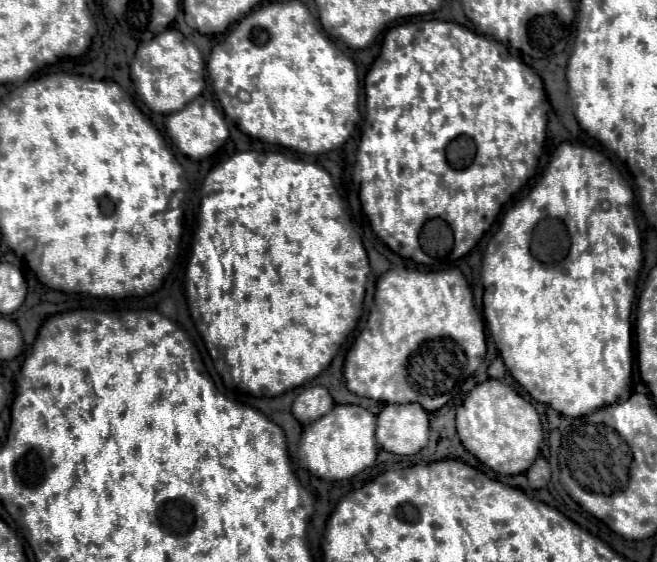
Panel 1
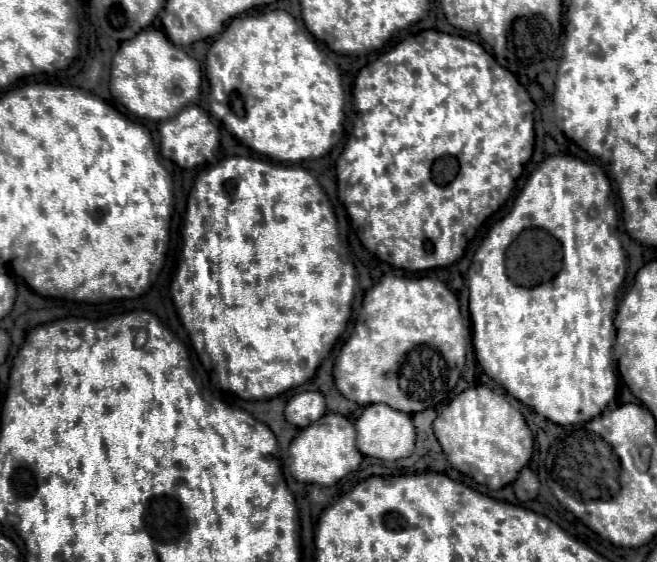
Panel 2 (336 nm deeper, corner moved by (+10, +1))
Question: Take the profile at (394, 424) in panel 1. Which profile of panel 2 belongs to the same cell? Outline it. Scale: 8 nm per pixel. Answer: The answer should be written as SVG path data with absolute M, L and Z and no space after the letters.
M387 404L365 406L361 416L355 420L355 428L357 428L357 448L365 456L373 456L379 460L399 460L407 458L415 448L413 418L405 412L389 408Z

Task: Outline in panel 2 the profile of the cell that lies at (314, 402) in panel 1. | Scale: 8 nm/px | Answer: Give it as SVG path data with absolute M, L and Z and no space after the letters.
M299 392L285 408L285 418L297 428L305 428L317 422L325 414L325 398L321 392Z

